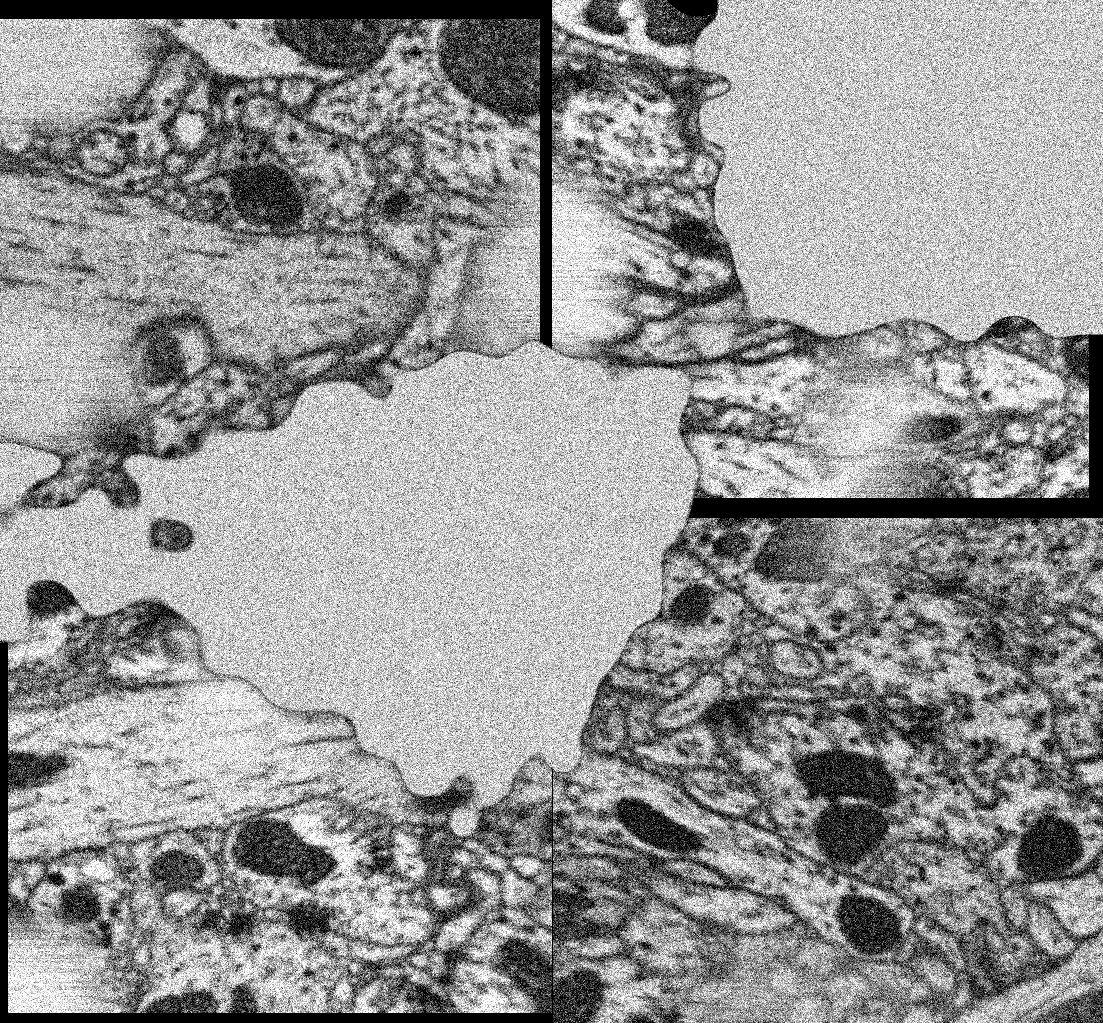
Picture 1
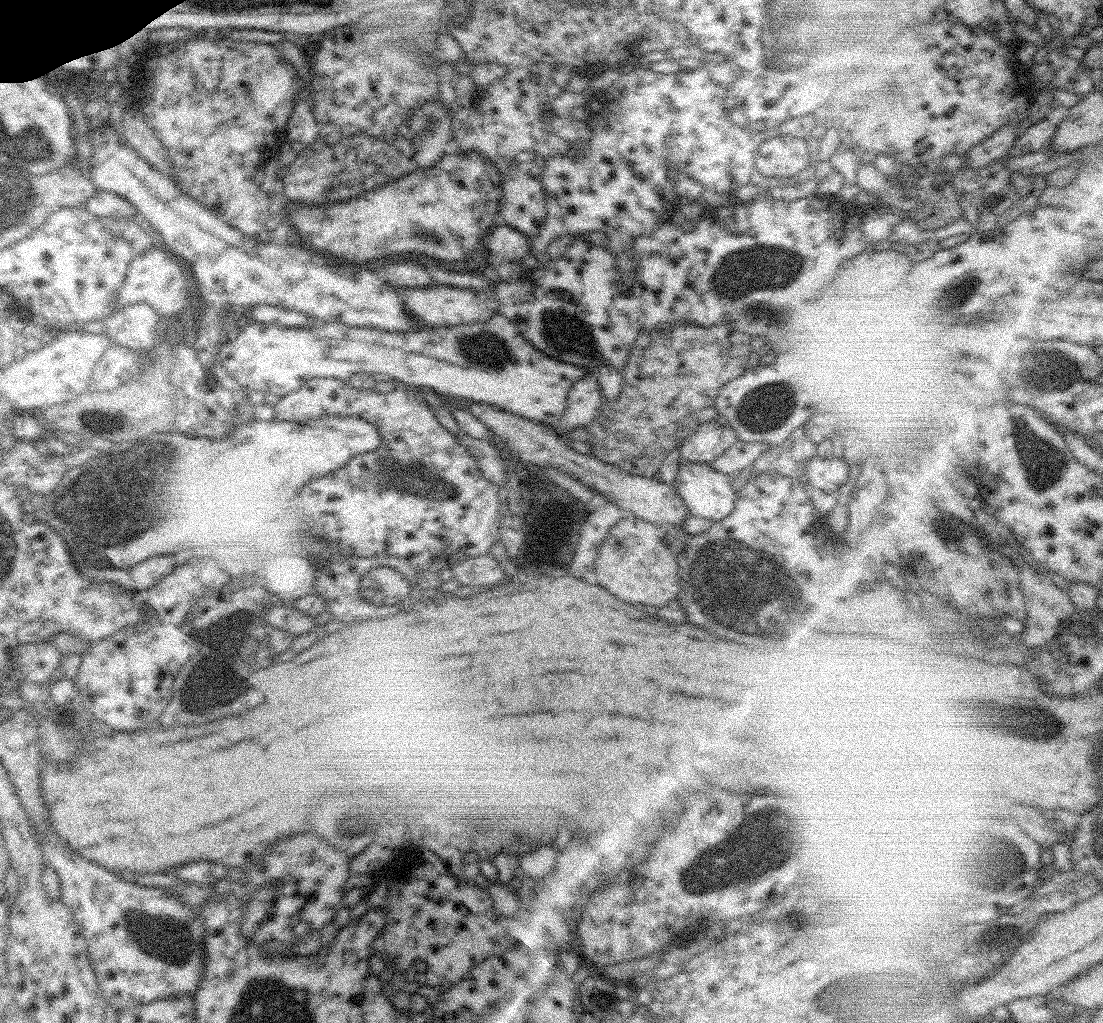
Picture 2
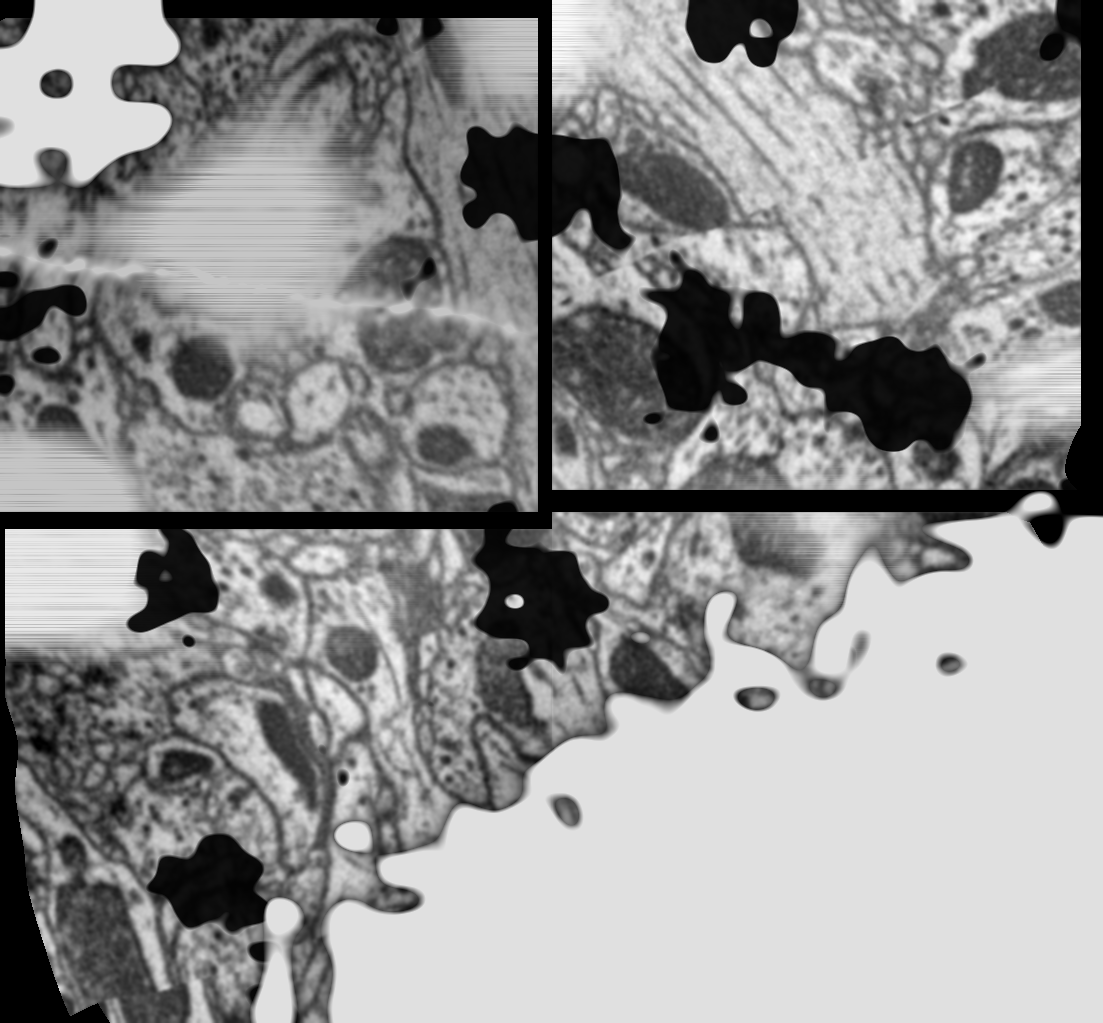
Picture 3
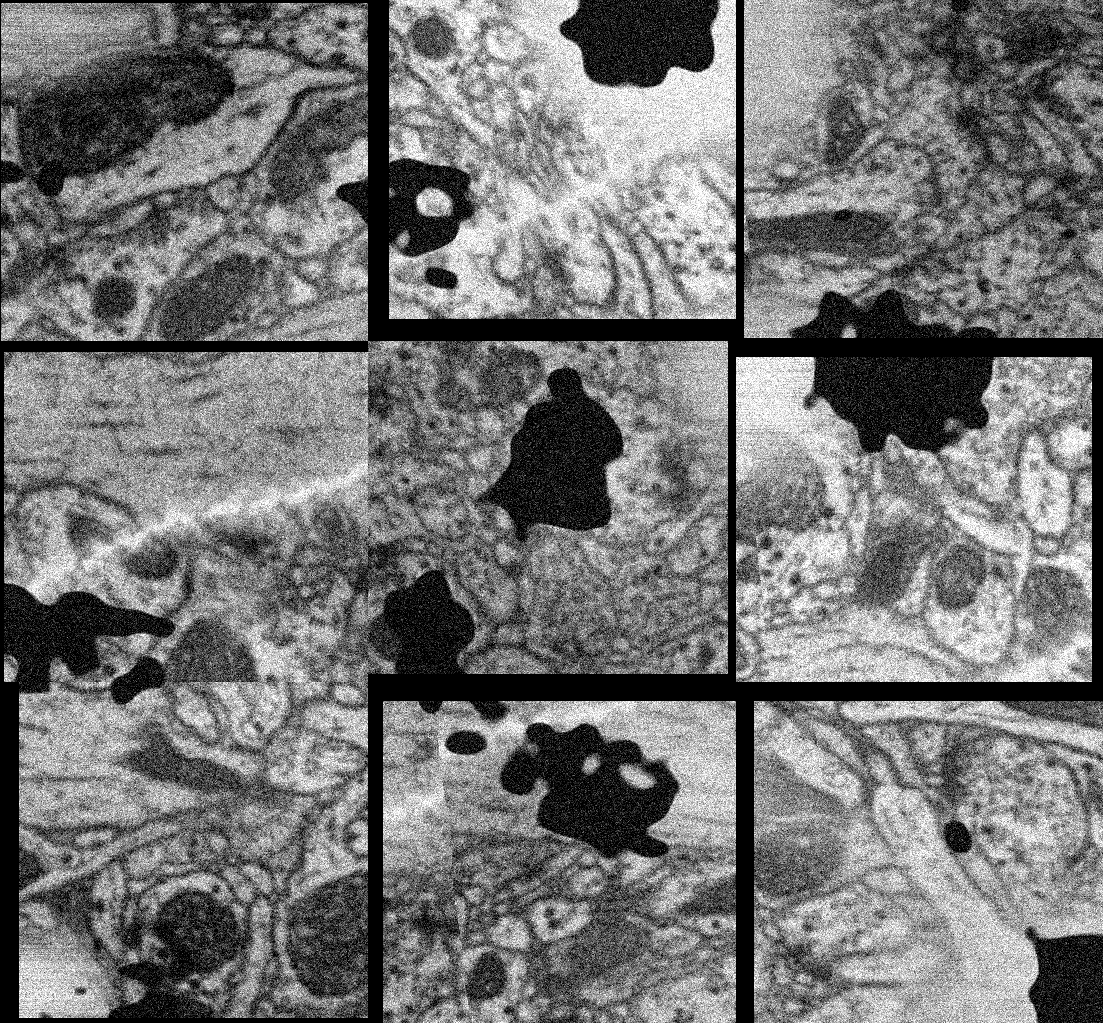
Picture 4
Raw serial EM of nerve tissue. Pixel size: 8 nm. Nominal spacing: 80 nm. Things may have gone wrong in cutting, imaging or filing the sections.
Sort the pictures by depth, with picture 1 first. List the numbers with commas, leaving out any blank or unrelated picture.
1, 2, 3, 4

